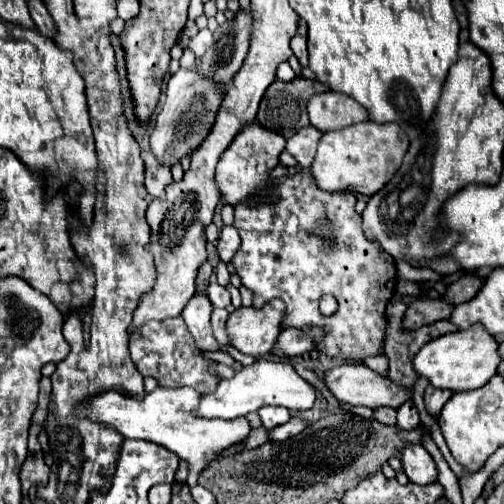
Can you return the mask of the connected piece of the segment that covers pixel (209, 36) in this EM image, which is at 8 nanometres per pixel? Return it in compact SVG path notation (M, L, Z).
M203 29L189 41L187 47L195 53L195 57L201 57L211 45L213 45L213 33L209 29Z

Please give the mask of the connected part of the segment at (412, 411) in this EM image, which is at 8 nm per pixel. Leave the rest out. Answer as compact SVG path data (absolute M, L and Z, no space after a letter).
M411 401L403 403L401 409L397 409L397 427L405 429L405 431L411 431L411 429L417 427L419 423L421 423L419 411L417 411L417 407L415 407Z

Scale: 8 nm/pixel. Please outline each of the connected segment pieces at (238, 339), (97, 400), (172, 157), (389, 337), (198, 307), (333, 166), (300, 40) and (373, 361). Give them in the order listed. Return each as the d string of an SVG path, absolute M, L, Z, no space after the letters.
M231 284L227 285L226 288L230 293L231 303L236 308L227 319L227 333L231 337L231 345L237 347L241 353L247 353L247 355L253 355L253 357L267 355L273 349L273 345L275 345L275 341L281 333L281 325L283 325L283 319L285 319L285 303L281 303L281 299L273 299L273 301L265 303L261 309L241 307L239 289Z
M157 387L153 393L147 393L145 399L133 399L125 397L117 391L105 391L87 403L79 407L79 411L93 421L107 423L115 427L123 437L127 439L145 439L153 441L157 445L167 447L169 451L177 453L183 461L187 461L189 477L187 485L197 485L199 473L225 449L243 443L249 437L249 421L245 417L237 417L231 421L225 419L203 419L197 417L195 411L199 407L201 395L191 387L179 387L179 389L161 389Z
M179 69L175 75L171 75L167 83L165 105L157 115L157 123L151 133L151 151L155 153L155 157L165 165L173 165L183 155L191 155L209 135L223 95L223 87L219 87L207 77L201 77L197 69Z
M395 300L387 305L387 329L385 337L385 354L389 358L389 379L401 383L403 387L413 389L417 373L413 369L413 355L427 343L433 339L431 335L431 327L425 325L417 331L404 331L402 320L407 310L405 304Z
M195 291L195 295L191 297L191 301L185 305L185 309L181 311L181 317L185 319L195 343L203 349L203 351L223 351L211 331L211 323L209 317L213 313L213 305L207 297L207 291Z
M363 121L357 125L345 127L341 131L327 131L321 137L315 161L311 165L311 173L323 191L351 191L351 193L361 193L361 195L371 197L377 193L377 189L381 189L395 175L395 171L401 167L401 161L407 149L409 149L409 139L397 123L379 125L373 121Z
M301 21L297 35L291 39L291 49L293 49L295 57L299 59L301 67L307 67L307 25L305 25L305 21Z
M385 355L369 357L369 359L365 359L363 363L365 363L369 369L373 369L373 371L377 371L377 373L381 373L381 375L387 377L387 357L385 357Z

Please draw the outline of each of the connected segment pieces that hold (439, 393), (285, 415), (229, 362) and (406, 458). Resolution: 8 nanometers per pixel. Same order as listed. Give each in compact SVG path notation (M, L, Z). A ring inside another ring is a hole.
M427 387L425 389L425 407L431 415L439 415L443 403L447 403L447 399L451 397L453 393L451 391L445 391L445 389L435 389L435 387Z
M261 407L259 415L261 415L261 421L263 421L265 429L273 429L273 427L283 425L291 419L291 413L285 411L283 407Z
M205 352L201 353L203 357L207 357L209 360L224 364L226 366L232 367L235 371L239 371L243 368L243 365L233 359L230 355L223 352Z
M409 445L405 451L401 451L401 463L403 471L407 473L411 483L417 485L429 485L437 481L437 467L433 457L423 445Z

